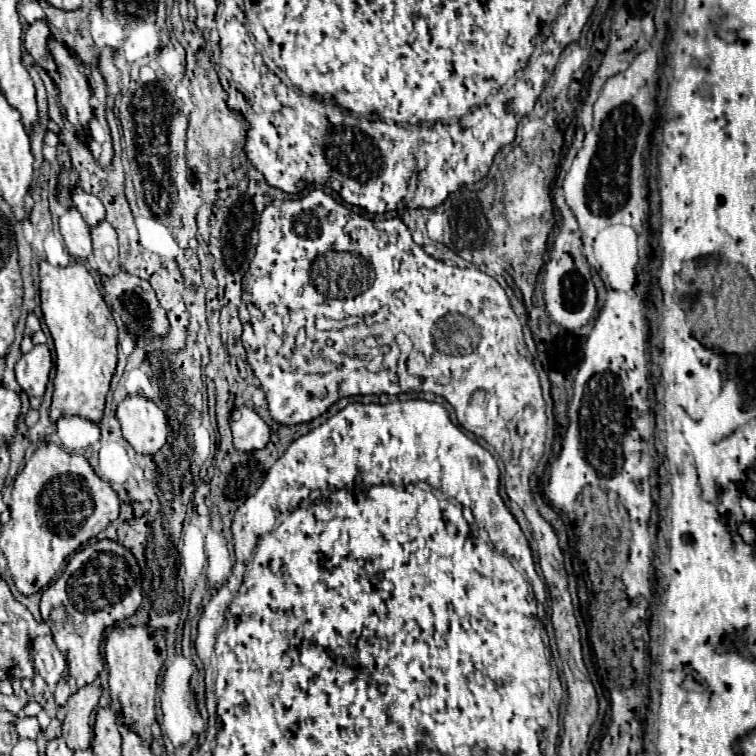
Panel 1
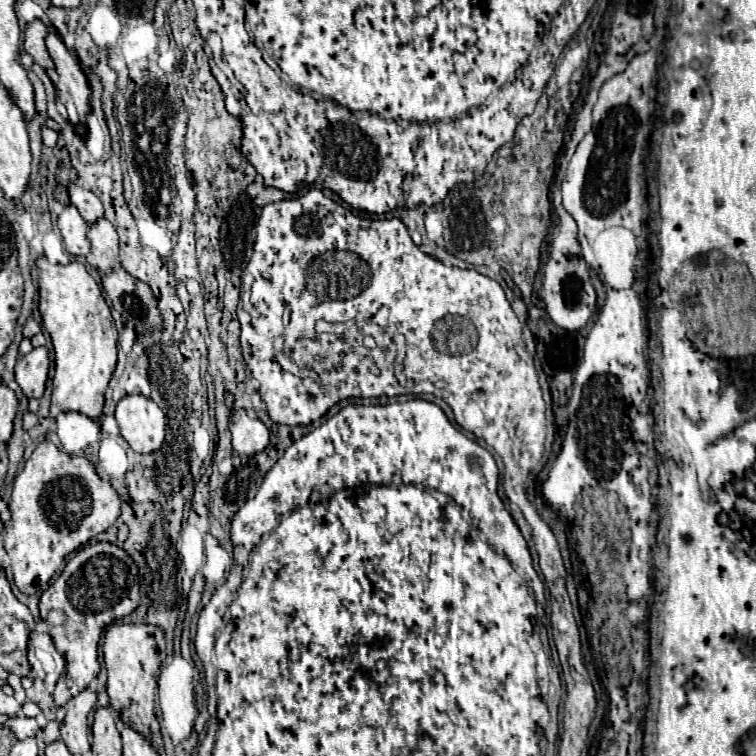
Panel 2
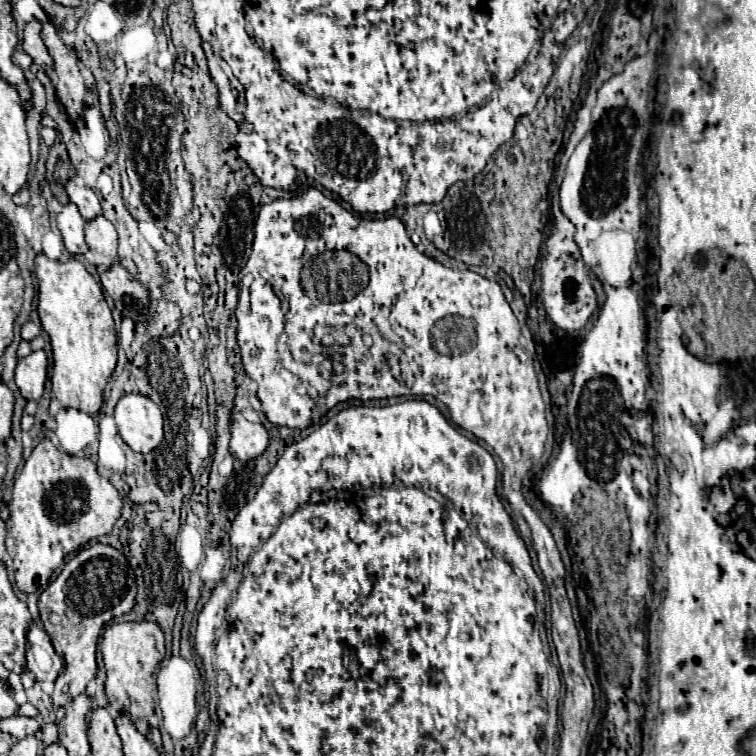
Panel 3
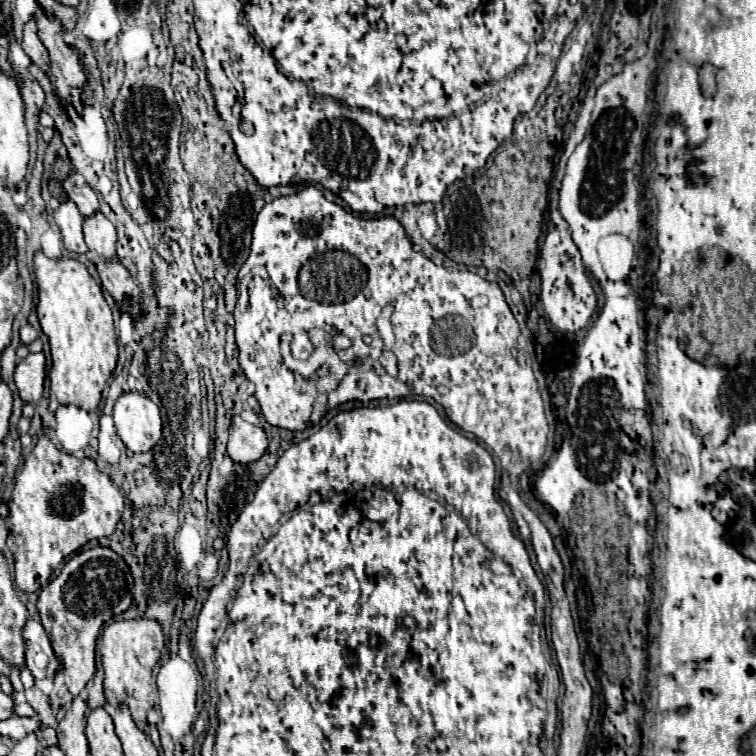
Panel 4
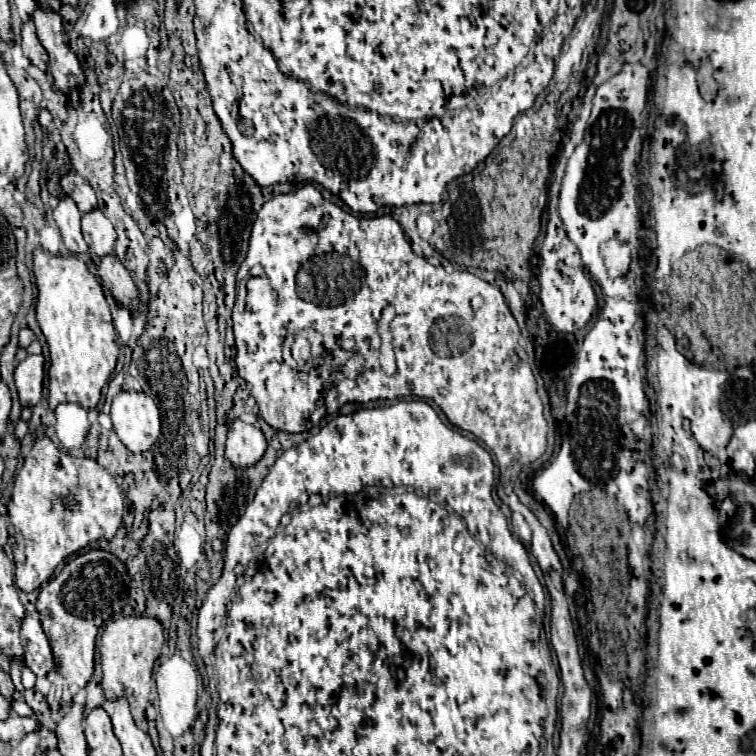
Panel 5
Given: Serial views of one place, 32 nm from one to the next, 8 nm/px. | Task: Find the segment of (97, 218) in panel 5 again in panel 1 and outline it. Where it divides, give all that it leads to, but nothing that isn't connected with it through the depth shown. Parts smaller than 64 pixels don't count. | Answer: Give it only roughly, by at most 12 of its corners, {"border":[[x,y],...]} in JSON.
{"border":[[104,220],[92,228],[92,258],[102,276],[120,272],[118,238]]}

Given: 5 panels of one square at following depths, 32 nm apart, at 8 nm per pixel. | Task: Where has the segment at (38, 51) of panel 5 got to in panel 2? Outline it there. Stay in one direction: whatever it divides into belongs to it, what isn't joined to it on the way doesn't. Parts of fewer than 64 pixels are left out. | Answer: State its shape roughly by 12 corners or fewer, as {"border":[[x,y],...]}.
{"border":[[34,20],[24,30],[24,50],[48,70],[52,60],[44,44],[48,26]]}

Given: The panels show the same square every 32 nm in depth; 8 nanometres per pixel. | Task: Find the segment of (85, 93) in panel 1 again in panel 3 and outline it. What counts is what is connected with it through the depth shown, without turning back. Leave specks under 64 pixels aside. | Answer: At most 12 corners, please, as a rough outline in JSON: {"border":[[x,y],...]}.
{"border":[[54,22],[42,40],[58,74],[58,100],[72,120],[86,110],[88,88],[78,54]]}

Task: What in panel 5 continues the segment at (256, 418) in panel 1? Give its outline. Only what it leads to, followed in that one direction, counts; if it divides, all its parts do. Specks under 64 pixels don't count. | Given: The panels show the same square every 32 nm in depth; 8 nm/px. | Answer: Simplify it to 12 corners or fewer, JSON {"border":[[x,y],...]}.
{"border":[[236,418],[226,458],[236,468],[256,464],[266,452],[262,430]]}

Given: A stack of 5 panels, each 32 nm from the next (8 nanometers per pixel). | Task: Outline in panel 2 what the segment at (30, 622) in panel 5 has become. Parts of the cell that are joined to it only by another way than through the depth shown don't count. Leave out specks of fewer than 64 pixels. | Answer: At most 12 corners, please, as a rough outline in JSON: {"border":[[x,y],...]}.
{"border":[[48,634],[30,636],[34,676],[56,684],[66,660]]}

